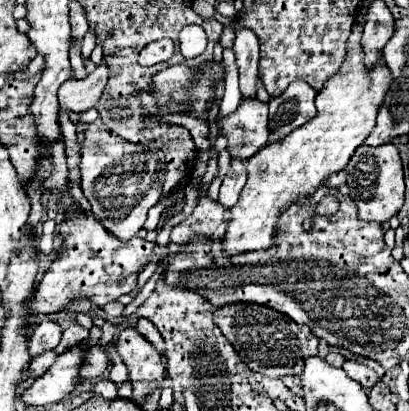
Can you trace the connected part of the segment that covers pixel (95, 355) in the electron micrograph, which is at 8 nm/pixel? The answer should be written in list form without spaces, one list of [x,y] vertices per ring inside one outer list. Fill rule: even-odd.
[[[91,347],[87,353],[89,353],[89,355],[85,357],[83,367],[79,369],[79,377],[83,377],[81,381],[101,377],[101,375],[105,373],[107,365],[109,365],[109,363],[107,363],[107,355],[105,355],[103,349],[99,349],[99,347]]]

